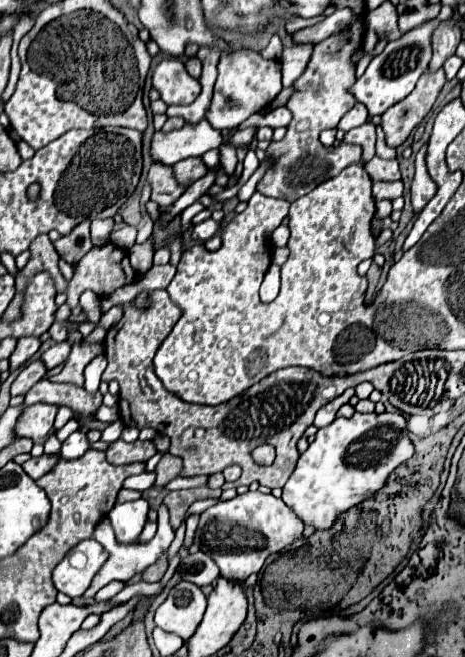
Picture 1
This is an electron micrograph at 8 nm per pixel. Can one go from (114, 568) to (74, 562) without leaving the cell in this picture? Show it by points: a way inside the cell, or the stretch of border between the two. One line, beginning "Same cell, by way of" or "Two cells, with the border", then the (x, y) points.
Two cells, with the border (82, 596), (89, 588), (89, 585), (92, 585), (96, 576), (100, 573), (101, 567), (105, 565), (109, 558), (105, 548), (93, 536)

